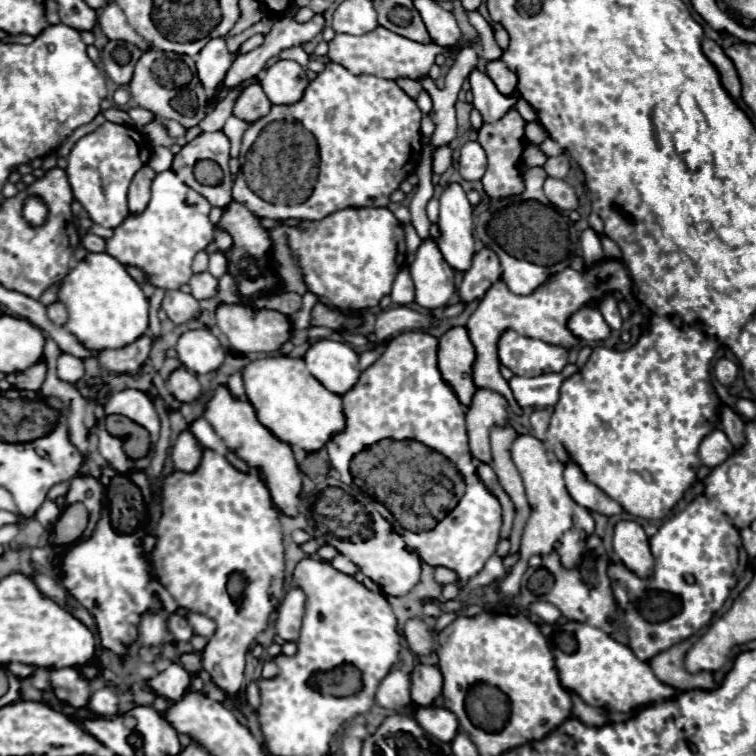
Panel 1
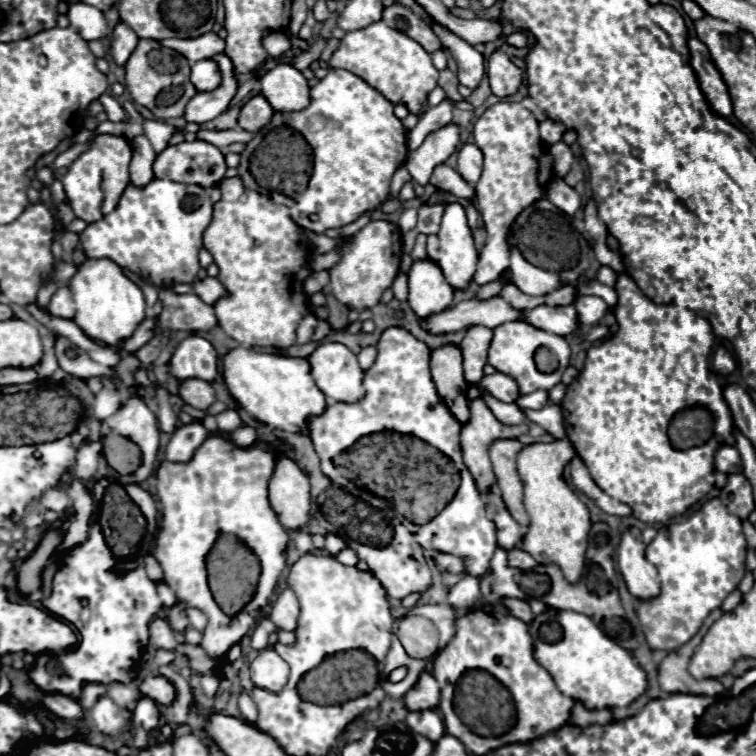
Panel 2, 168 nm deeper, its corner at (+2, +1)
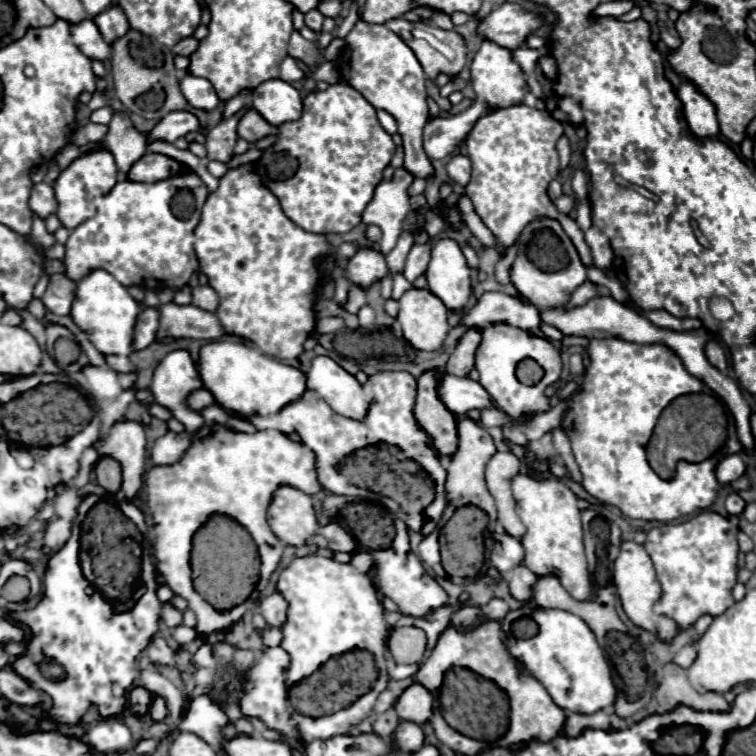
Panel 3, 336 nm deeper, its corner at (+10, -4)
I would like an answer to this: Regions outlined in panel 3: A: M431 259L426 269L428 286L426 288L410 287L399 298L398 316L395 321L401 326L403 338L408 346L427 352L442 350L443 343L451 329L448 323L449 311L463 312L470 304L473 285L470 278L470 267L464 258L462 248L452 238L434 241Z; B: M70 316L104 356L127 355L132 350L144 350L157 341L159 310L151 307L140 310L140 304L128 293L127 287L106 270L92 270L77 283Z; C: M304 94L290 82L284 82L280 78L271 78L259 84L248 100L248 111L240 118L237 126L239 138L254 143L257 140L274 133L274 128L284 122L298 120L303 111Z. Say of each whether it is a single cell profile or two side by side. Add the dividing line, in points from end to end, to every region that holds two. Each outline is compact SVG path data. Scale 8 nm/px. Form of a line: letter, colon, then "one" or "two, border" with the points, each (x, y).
A: two, border (427, 286), (445, 305), (448, 311)
B: two, border (140, 310), (133, 325), (130, 345), (132, 349)
C: two, border (248, 107), (250, 106), (255, 109), (274, 127)

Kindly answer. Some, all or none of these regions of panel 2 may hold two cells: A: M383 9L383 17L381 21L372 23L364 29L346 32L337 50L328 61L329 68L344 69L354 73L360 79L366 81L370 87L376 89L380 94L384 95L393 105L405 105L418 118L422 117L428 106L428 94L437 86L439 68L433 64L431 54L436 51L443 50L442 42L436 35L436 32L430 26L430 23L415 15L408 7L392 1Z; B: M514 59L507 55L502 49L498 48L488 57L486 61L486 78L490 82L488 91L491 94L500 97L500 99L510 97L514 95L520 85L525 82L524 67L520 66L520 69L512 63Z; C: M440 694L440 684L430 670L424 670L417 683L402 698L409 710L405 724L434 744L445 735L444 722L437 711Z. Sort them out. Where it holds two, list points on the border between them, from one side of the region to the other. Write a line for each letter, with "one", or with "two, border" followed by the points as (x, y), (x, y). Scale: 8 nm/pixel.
A: two, border (381, 21), (383, 20), (388, 25), (407, 34), (427, 52), (431, 53)
B: one
C: two, border (436, 710), (422, 709), (409, 712)

